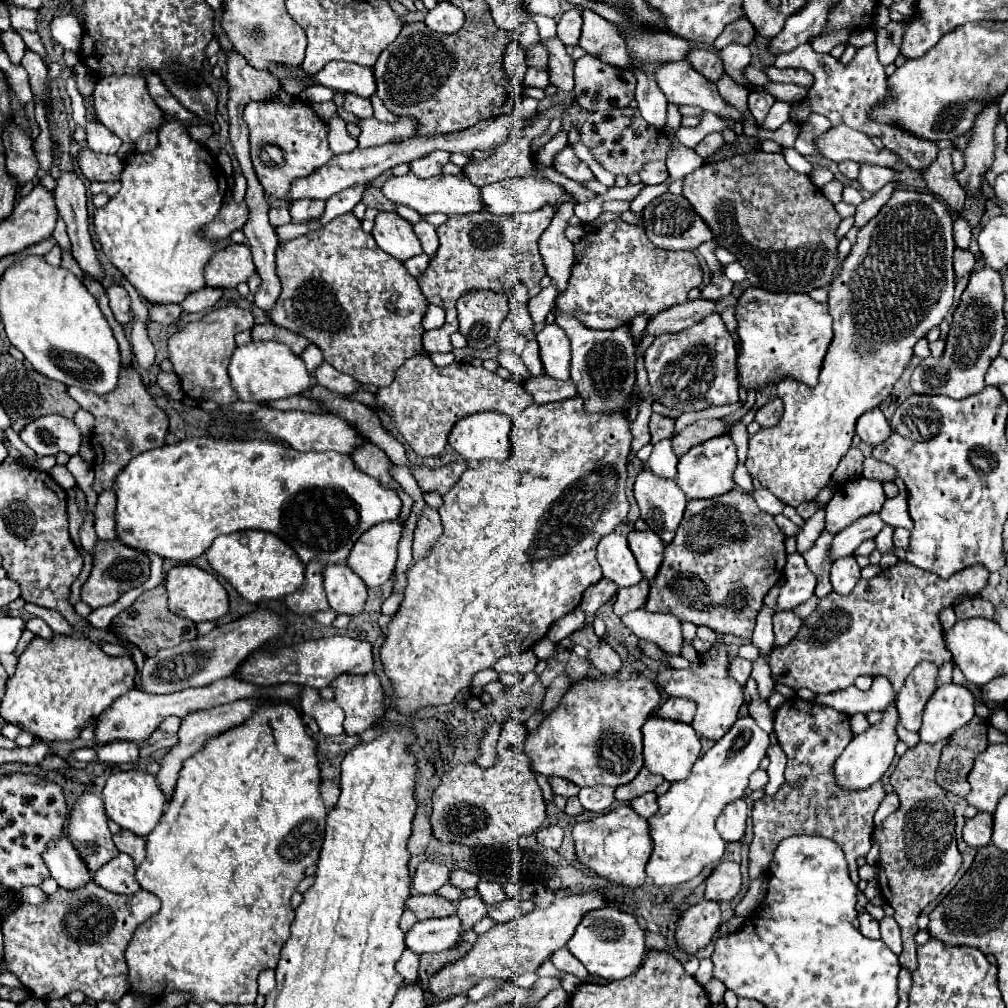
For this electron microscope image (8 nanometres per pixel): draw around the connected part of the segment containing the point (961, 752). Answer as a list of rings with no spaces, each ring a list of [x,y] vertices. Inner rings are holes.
[[[973,716],[969,724],[951,736],[951,744],[943,748],[941,764],[937,770],[939,784],[957,796],[967,796],[971,790],[967,784],[967,774],[973,768],[975,756],[987,746],[987,724],[981,722],[979,716]]]

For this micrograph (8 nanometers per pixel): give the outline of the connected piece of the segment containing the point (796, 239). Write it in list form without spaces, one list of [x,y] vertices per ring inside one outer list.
[[[755,152],[751,156],[737,154],[725,162],[703,164],[685,178],[683,196],[707,222],[719,246],[737,256],[739,264],[747,270],[751,286],[771,292],[811,292],[829,286],[833,274],[841,266],[841,260],[837,258],[839,240],[835,238],[841,216],[809,176],[791,170],[779,152]]]

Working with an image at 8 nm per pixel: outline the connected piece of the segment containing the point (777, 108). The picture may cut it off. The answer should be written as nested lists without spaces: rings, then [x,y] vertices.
[[[775,100],[775,104],[771,106],[767,118],[765,118],[765,130],[777,130],[779,126],[783,126],[787,120],[789,120],[789,114],[791,114],[791,104],[789,102],[781,102],[781,100]]]

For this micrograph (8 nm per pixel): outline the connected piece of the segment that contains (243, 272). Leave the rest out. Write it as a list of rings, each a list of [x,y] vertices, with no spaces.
[[[229,244],[211,256],[203,276],[205,286],[235,288],[239,282],[247,282],[253,272],[255,264],[251,260],[251,250],[245,244]]]

